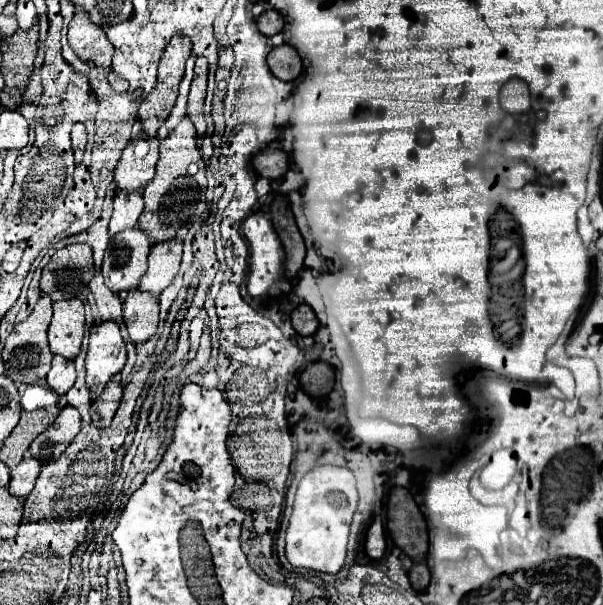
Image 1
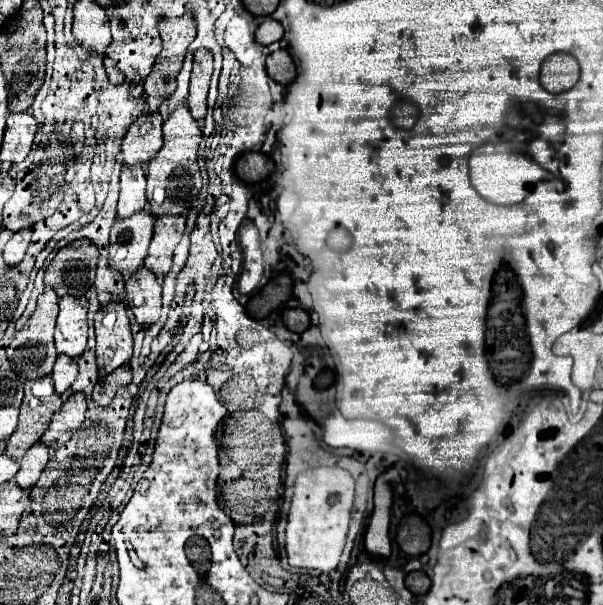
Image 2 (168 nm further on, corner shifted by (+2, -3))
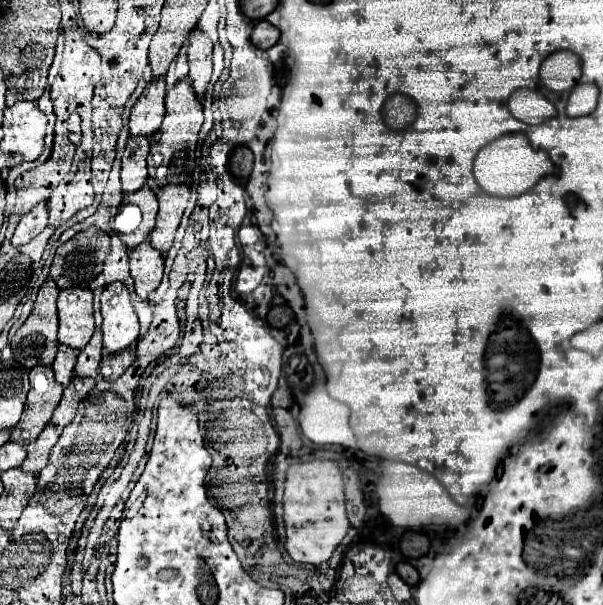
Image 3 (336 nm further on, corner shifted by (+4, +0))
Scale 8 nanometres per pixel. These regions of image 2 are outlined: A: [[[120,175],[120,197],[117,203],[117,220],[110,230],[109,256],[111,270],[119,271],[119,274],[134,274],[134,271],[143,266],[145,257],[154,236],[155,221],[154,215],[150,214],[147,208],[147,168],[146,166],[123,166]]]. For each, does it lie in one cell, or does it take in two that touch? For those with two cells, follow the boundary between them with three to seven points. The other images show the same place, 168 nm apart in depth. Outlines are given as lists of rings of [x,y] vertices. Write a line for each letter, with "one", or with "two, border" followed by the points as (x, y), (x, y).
A: two, border (147, 208), (135, 211), (125, 218), (118, 218)

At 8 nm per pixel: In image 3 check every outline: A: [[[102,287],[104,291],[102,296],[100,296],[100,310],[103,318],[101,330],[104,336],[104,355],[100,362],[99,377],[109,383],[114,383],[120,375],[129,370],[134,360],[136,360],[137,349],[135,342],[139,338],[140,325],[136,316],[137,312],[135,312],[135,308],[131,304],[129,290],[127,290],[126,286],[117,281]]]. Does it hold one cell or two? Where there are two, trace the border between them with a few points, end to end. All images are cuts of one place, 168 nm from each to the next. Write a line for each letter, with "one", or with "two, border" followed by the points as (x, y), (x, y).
A: two, border (134, 345), (129, 348), (126, 347), (116, 354), (104, 354)

